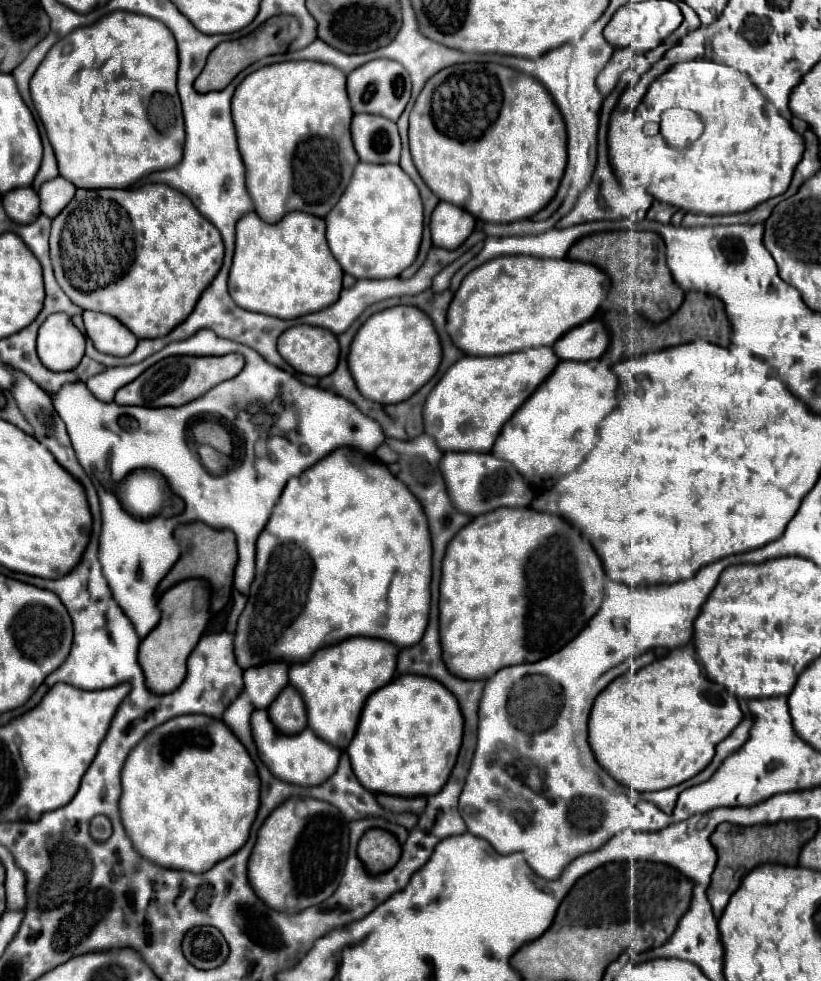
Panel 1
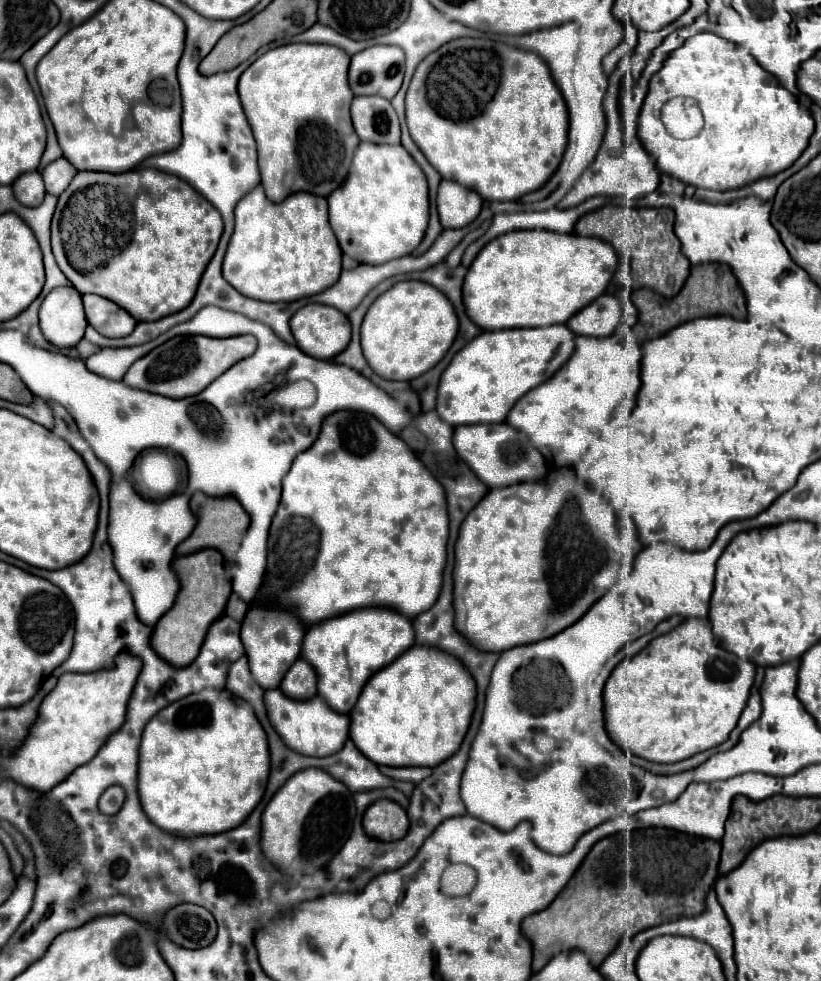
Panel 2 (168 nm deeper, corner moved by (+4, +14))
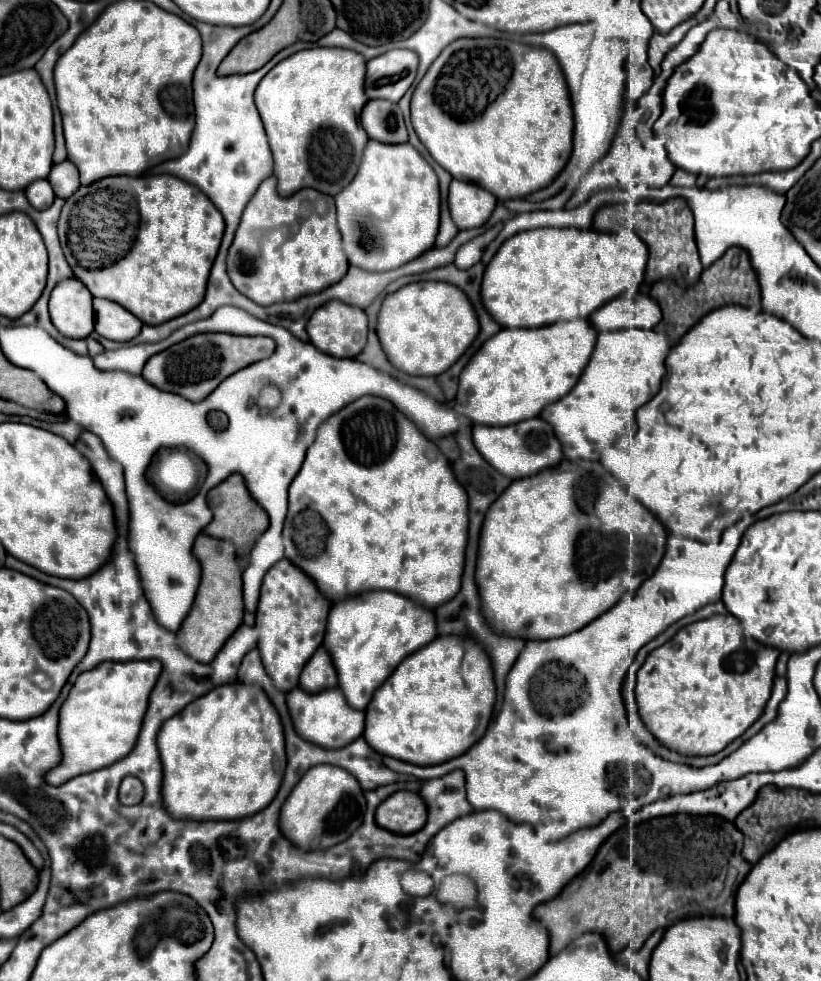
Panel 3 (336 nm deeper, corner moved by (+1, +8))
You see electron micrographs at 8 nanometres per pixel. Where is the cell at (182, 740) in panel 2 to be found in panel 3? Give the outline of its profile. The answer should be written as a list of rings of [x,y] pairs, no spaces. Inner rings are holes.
[[[232,682],[216,686],[162,724],[158,750],[164,766],[166,810],[182,820],[238,820],[268,806],[284,778],[284,728],[264,690]]]

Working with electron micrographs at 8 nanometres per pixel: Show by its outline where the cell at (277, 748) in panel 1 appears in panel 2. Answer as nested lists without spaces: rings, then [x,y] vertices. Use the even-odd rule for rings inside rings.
[[[269,690],[265,692],[265,708],[269,712],[269,722],[273,724],[275,732],[281,736],[285,746],[297,754],[331,756],[333,752],[339,752],[349,738],[349,716],[329,710],[327,704],[319,700],[319,696],[297,702],[283,696],[281,690]]]

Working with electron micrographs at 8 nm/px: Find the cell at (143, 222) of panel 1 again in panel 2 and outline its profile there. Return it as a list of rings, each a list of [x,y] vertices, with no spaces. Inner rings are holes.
[[[139,168],[123,174],[77,172],[69,188],[59,196],[51,222],[53,256],[73,288],[81,294],[97,294],[113,300],[137,322],[161,320],[189,306],[221,234],[223,220],[219,212],[185,180],[155,168]]]

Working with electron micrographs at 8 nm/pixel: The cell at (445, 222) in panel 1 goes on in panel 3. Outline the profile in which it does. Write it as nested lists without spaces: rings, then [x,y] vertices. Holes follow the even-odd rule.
[[[452,180],[448,204],[454,224],[460,230],[468,230],[482,226],[494,212],[498,200],[494,194],[488,194],[488,190],[480,190],[480,186],[472,182]]]

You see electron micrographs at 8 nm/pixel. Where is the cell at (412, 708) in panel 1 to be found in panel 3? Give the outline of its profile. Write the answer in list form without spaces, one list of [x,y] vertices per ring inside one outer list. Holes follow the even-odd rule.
[[[438,636],[428,646],[410,654],[392,672],[388,682],[376,690],[366,710],[366,742],[380,754],[392,756],[410,764],[442,764],[462,756],[486,732],[496,702],[496,684],[492,664],[484,648],[472,638],[464,636]]]

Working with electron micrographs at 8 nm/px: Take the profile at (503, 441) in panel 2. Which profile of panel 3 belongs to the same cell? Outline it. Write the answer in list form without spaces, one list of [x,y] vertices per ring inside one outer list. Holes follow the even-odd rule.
[[[530,418],[516,426],[474,426],[474,444],[478,452],[504,476],[518,480],[556,466],[562,460],[562,446],[552,426],[542,418]]]

